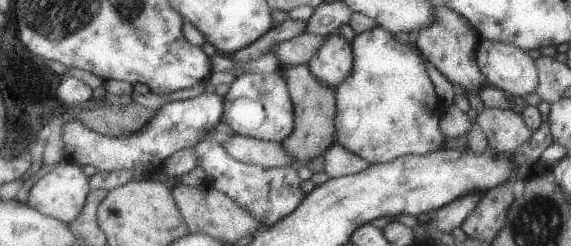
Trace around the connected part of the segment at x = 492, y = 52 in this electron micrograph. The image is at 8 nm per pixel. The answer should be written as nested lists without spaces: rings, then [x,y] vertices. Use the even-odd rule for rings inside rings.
[[[481,40],[476,65],[488,83],[513,96],[532,93],[538,83],[534,61],[525,51],[503,41]]]

